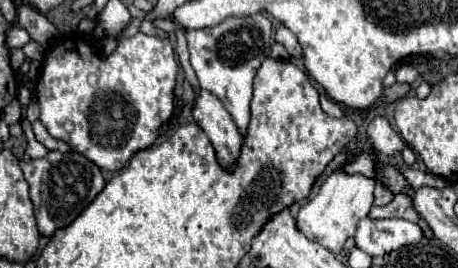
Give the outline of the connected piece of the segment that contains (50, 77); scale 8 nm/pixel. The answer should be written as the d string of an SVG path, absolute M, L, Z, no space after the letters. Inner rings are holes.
M136 33L132 37L122 37L112 55L98 57L82 35L62 37L52 49L46 51L42 61L40 79L36 85L40 123L54 139L66 141L74 151L82 153L100 169L118 171L134 153L154 145L160 125L170 119L174 111L176 75L178 61L168 39Z

